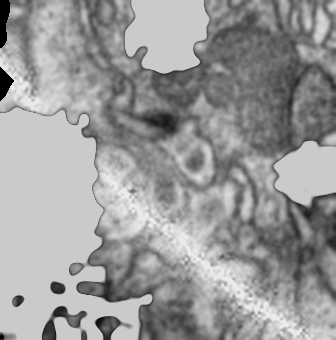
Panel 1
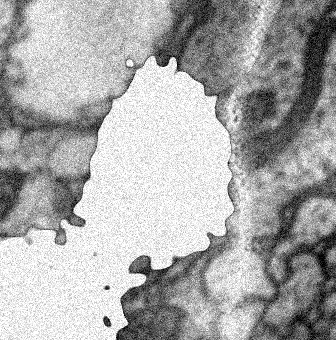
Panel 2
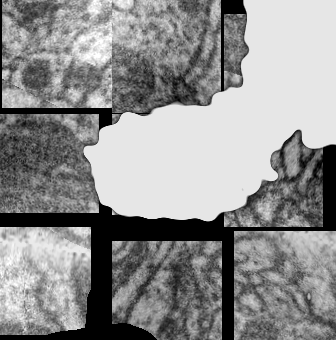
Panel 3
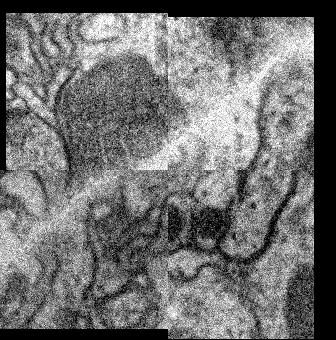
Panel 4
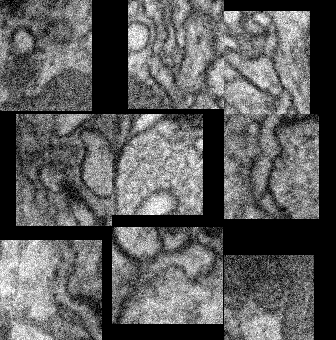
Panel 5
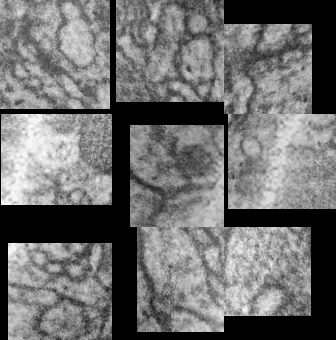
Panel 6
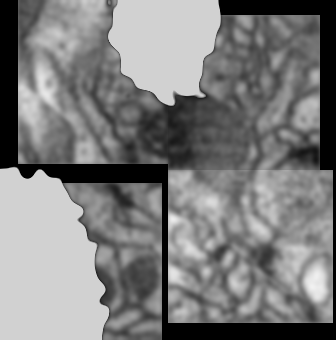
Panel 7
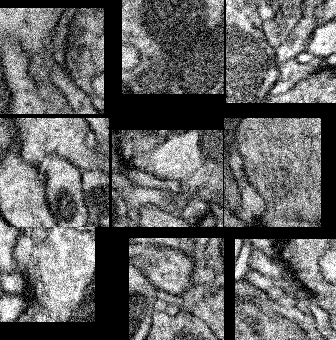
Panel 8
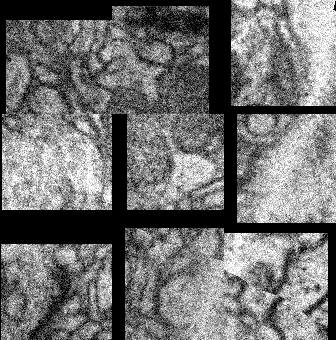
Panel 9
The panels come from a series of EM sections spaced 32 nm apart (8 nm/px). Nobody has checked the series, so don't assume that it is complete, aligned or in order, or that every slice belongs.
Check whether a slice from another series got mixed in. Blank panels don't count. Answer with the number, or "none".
2

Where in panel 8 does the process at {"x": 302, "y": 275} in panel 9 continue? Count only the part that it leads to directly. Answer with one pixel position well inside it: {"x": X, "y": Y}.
{"x": 22, "y": 189}

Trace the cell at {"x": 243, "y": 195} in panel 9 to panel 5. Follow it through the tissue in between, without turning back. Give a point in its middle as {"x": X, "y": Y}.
{"x": 24, "y": 270}

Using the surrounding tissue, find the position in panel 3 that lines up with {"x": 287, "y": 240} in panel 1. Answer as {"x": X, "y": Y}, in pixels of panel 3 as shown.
{"x": 183, "y": 247}

